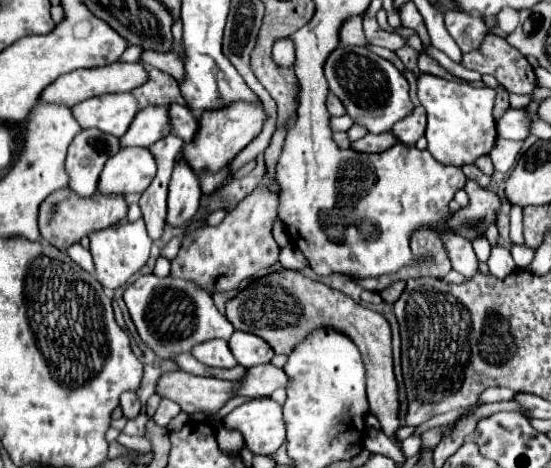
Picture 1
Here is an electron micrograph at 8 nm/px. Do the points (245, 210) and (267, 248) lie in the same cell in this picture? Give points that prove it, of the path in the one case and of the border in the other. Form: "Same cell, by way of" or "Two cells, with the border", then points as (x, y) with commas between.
Same cell, by way of (245, 227)

